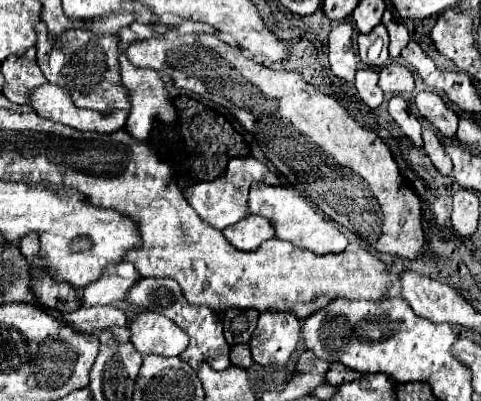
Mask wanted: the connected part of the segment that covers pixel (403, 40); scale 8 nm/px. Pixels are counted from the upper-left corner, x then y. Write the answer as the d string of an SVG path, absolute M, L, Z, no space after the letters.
M385 10L385 14L383 14L383 24L385 24L385 28L387 28L387 32L389 32L389 38L391 38L389 56L395 60L395 58L399 58L401 50L407 46L407 42L409 42L409 32L407 32L407 28L403 26L403 22L401 22L391 10Z

